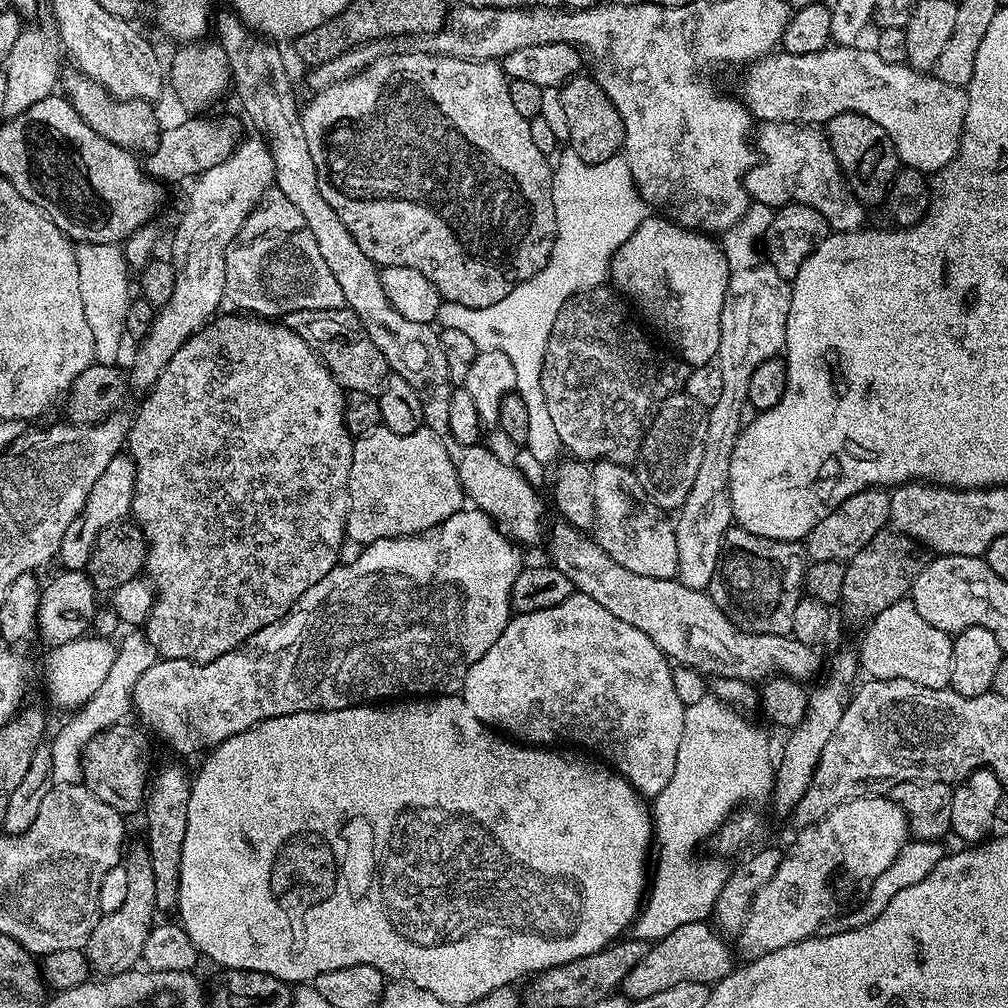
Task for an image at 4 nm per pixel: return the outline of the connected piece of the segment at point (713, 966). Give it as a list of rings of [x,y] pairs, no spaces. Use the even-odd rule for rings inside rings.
[[[711,923],[687,924],[678,926],[666,938],[655,941],[648,953],[626,974],[622,992],[629,1001],[650,998],[650,994],[662,994],[662,990],[670,990],[670,986],[678,986],[678,982],[698,982],[709,986],[723,980],[734,971],[732,952],[728,949],[725,937]]]

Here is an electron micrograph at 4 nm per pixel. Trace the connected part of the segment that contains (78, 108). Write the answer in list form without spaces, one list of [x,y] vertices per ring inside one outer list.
[[[79,70],[63,73],[62,92],[72,103],[72,108],[102,138],[114,142],[118,146],[127,148],[133,154],[147,154],[160,141],[162,124],[156,121],[156,112],[147,100],[121,100],[108,93],[98,82]]]

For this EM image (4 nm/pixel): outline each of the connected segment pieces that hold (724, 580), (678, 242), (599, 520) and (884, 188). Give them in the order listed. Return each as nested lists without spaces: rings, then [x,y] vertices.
[[[733,526],[724,535],[724,547],[710,585],[712,601],[727,611],[741,632],[792,636],[794,610],[802,597],[806,553],[803,543],[775,540]]]
[[[652,214],[642,221],[638,230],[634,230],[634,234],[630,234],[630,238],[626,238],[626,242],[622,242],[620,249],[612,256],[611,283],[616,283],[615,287],[629,301],[632,299],[640,304],[641,314],[664,335],[665,342],[669,344],[667,347],[689,366],[713,363],[717,359],[716,351],[722,338],[722,306],[730,269],[723,247],[712,240],[715,239],[711,235],[682,228],[659,214]]]
[[[597,460],[591,465],[590,475],[596,511],[596,543],[606,550],[606,554],[610,554],[610,558],[614,558],[614,562],[618,562],[618,566],[626,566],[626,570],[634,574],[642,574],[646,578],[673,579],[678,566],[676,529],[667,520],[669,517],[643,492],[635,471],[609,460]]]
[[[843,112],[828,121],[826,135],[848,191],[853,192],[865,206],[883,205],[898,171],[896,147],[890,142],[886,130],[862,114]]]

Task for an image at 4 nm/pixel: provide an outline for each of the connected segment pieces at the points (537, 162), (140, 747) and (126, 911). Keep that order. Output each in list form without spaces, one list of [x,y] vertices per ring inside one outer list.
[[[431,50],[400,52],[397,56],[381,54],[374,63],[349,80],[319,89],[313,95],[316,97],[308,105],[303,105],[300,118],[302,130],[306,130],[310,158],[314,158],[322,198],[334,206],[334,214],[342,218],[342,226],[346,226],[354,242],[362,246],[362,254],[366,254],[366,258],[378,266],[410,266],[418,270],[418,274],[426,274],[444,300],[471,308],[494,306],[494,302],[502,302],[502,298],[506,298],[514,286],[534,278],[534,274],[546,266],[556,241],[556,215],[552,197],[554,168],[546,153],[534,146],[534,138],[530,138],[529,119],[518,114],[510,98],[508,83],[503,67],[491,60],[463,60],[442,56]]]
[[[121,722],[99,732],[84,748],[84,758],[80,761],[83,785],[102,802],[109,803],[123,814],[129,814],[139,804],[141,807],[145,803],[150,788],[150,773],[153,771],[149,733],[143,727],[135,728],[128,723]]]
[[[140,842],[131,851],[129,849],[122,863],[127,879],[126,899],[122,901],[120,909],[101,915],[86,947],[91,971],[100,978],[131,972],[141,963],[146,938],[158,916],[154,898],[154,869],[151,866],[147,843]]]

